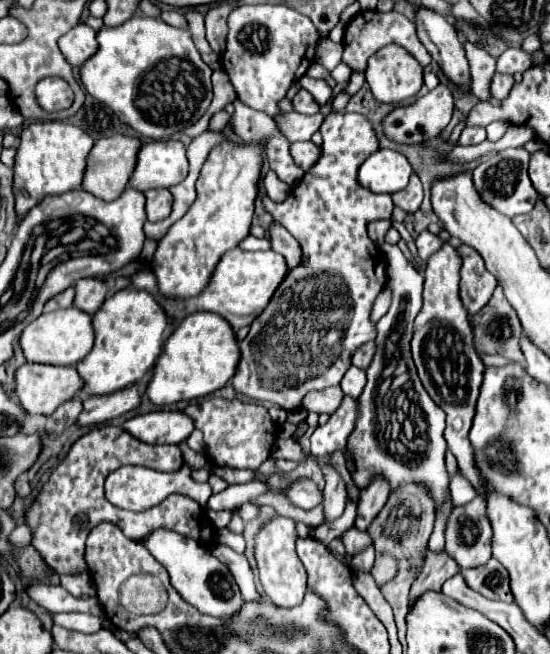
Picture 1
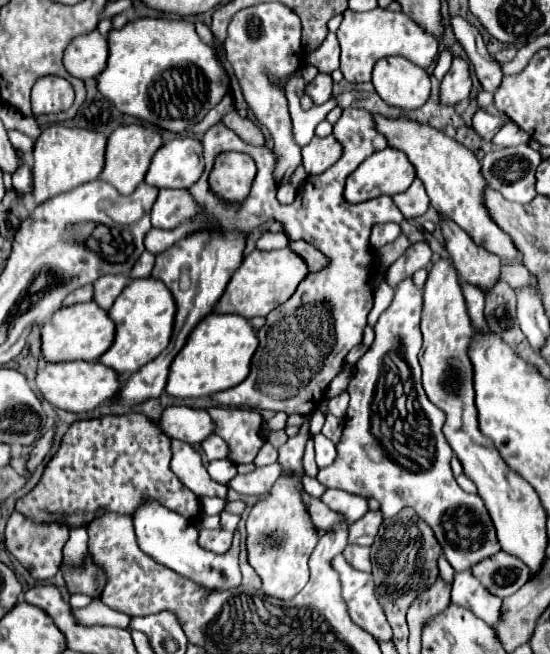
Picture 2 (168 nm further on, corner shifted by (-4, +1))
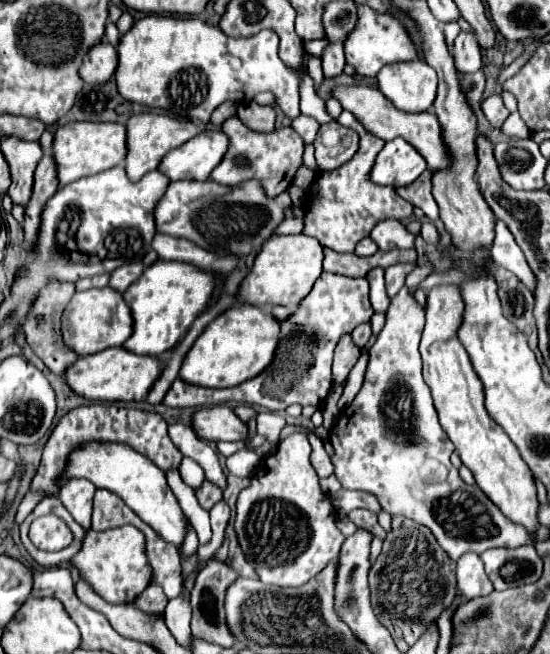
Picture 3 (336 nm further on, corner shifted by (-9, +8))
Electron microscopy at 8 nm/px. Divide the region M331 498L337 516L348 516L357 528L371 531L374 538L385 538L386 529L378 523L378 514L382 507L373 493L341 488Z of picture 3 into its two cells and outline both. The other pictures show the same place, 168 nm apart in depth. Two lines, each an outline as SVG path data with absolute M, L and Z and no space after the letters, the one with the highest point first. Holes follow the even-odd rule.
M341 488L332 498L334 511L339 517L347 517L353 509L365 509L372 513L379 514L382 507L377 497L368 491L358 491Z
M353 509L348 514L348 518L357 525L357 528L367 529L373 533L374 538L383 540L386 529L383 529L378 523L378 514L372 513L365 509Z

